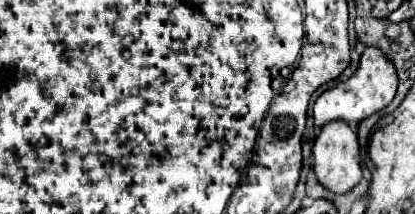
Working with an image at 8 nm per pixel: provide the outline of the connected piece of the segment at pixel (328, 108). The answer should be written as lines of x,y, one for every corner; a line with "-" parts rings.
366,46
358,70
344,82
336,84
334,88
322,92
314,104
314,124
316,128
324,126
328,120
346,120
350,124
360,122
364,118
368,118
370,114
382,110
384,106
388,106
396,94
398,88
398,74
394,64
390,64
390,60
384,56
384,52
380,52
380,48
376,46

